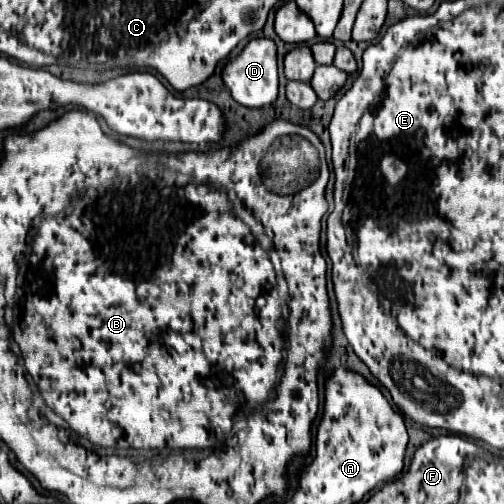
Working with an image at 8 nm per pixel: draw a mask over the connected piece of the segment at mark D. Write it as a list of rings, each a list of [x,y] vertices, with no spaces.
[[[252,38],[250,46],[240,56],[228,60],[222,70],[222,80],[230,90],[232,98],[246,108],[262,108],[278,96],[278,66],[276,66],[276,44],[270,38]]]

